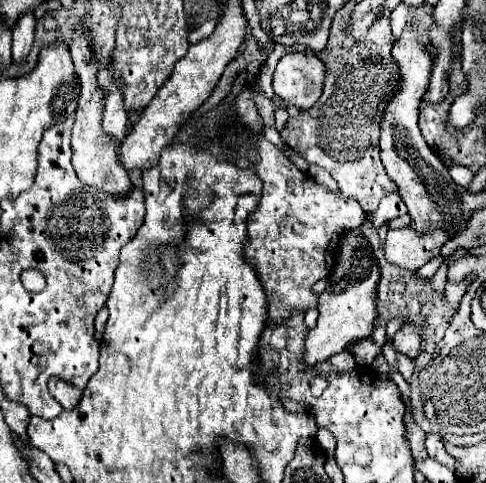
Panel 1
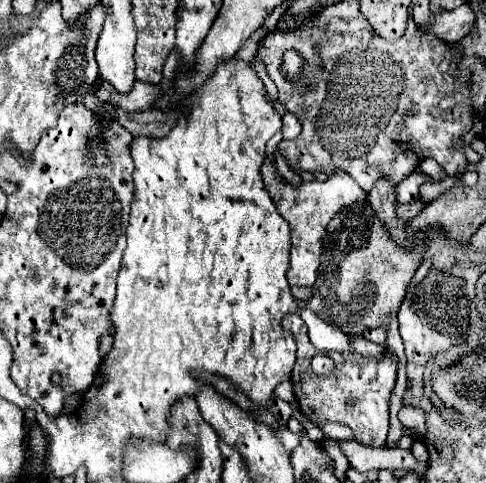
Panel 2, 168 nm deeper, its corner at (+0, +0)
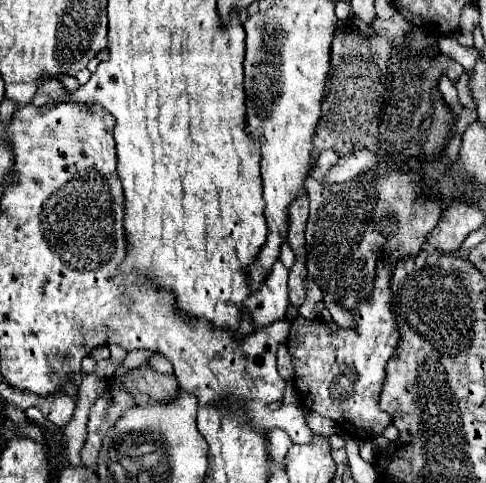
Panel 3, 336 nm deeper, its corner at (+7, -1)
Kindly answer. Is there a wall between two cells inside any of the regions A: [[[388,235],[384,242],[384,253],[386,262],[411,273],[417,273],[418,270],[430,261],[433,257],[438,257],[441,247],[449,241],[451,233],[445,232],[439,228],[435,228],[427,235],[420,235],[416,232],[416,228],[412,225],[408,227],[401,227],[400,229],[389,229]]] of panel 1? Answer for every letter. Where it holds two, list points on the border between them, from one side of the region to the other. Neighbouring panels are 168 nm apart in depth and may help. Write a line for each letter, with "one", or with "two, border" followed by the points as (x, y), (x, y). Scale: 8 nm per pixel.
A: one

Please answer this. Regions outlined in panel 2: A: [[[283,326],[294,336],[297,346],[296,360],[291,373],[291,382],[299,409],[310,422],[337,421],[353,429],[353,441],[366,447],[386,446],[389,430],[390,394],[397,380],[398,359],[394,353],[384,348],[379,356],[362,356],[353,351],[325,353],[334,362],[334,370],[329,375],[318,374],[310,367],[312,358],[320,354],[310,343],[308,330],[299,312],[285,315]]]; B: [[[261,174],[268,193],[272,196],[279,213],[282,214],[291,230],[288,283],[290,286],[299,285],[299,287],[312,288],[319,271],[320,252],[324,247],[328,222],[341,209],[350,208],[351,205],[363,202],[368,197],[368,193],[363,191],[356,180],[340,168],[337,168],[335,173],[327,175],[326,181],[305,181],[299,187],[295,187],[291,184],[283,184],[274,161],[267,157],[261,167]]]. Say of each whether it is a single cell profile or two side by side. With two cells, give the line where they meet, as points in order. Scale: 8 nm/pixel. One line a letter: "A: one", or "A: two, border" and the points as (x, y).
A: one
B: one

